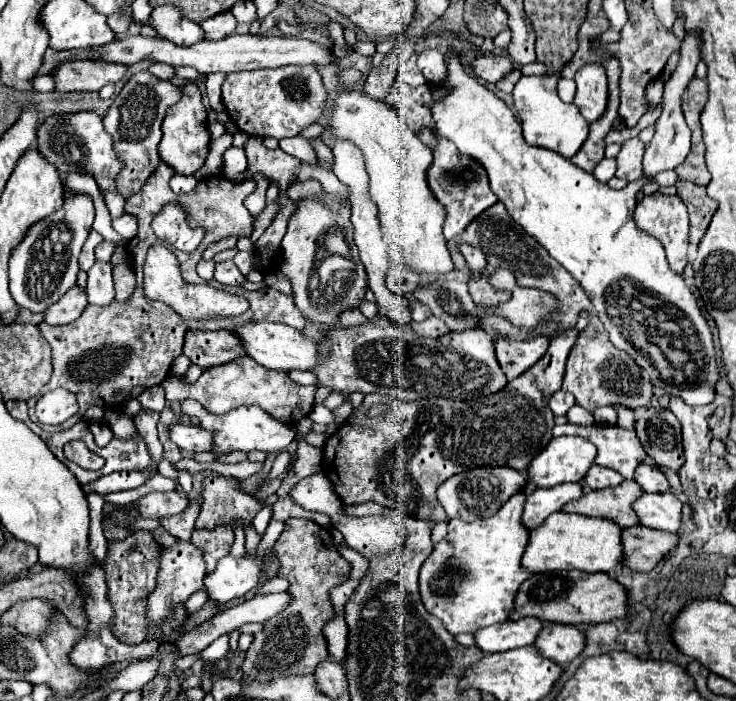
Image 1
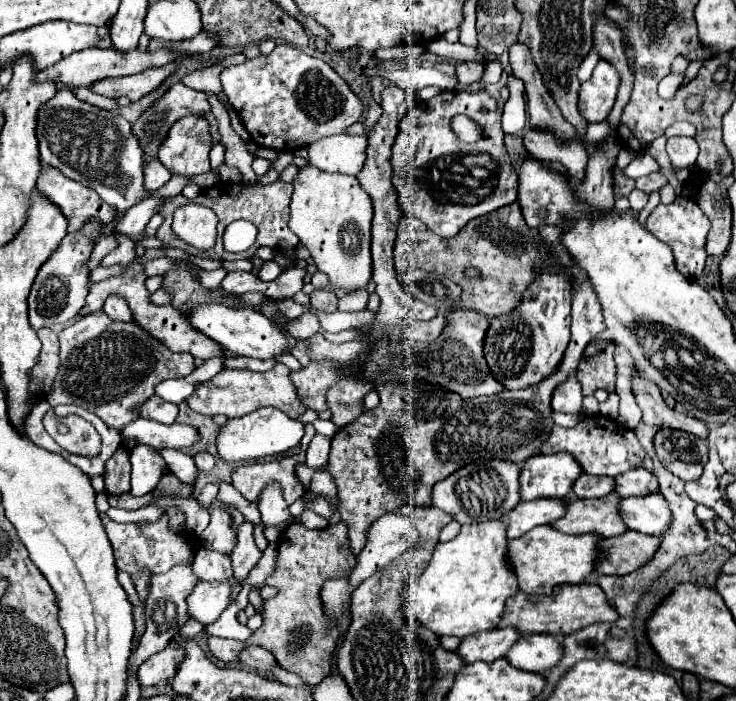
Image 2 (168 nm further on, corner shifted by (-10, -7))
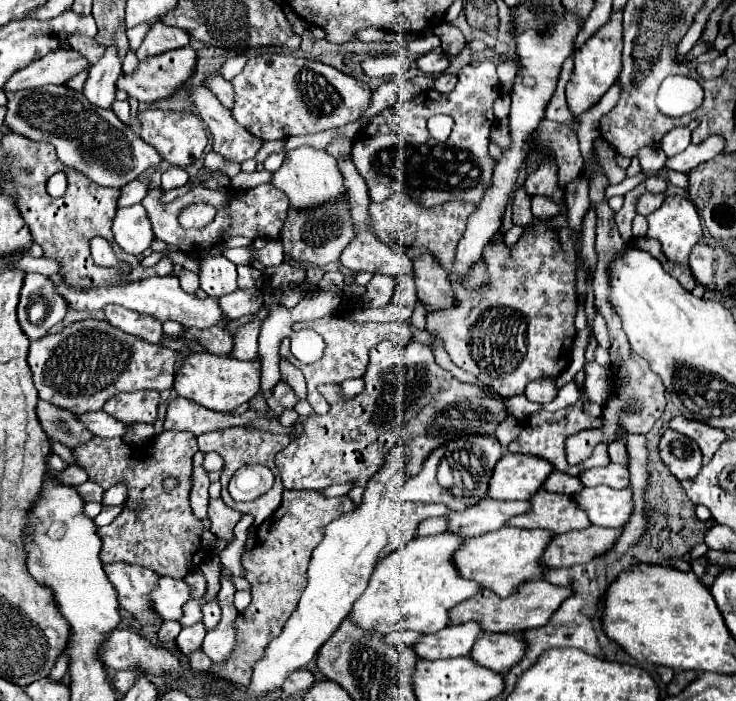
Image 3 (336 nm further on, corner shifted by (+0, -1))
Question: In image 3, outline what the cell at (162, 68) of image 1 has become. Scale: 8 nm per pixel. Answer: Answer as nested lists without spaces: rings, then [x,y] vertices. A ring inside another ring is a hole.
[[[210,75],[206,81],[204,81],[204,87],[208,87],[216,97],[218,101],[226,107],[226,109],[232,109],[232,103],[234,103],[234,89],[232,85],[220,77],[220,75]]]

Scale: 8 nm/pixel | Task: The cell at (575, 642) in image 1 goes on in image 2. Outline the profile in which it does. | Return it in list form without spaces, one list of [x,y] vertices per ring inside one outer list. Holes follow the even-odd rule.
[[[522,635],[504,655],[504,659],[522,671],[542,673],[556,665],[562,655],[562,647],[552,635]]]

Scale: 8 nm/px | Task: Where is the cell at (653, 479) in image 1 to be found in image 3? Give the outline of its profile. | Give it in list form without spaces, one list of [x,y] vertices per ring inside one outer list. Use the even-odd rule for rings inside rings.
[[[614,465],[588,469],[580,475],[580,481],[584,487],[596,487],[596,485],[608,485],[612,489],[624,489],[630,485],[630,471],[626,465]]]

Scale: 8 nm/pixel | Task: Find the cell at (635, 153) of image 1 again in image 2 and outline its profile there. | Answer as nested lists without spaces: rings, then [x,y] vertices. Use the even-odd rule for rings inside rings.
[[[656,171],[656,173],[648,175],[648,177],[640,177],[640,179],[636,179],[636,189],[642,189],[644,193],[648,193],[648,195],[650,195],[652,191],[662,189],[666,183],[668,183],[668,179],[664,177],[664,173]]]

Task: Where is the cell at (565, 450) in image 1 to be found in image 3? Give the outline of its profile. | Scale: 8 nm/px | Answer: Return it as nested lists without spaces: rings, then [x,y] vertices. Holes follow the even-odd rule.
[[[504,453],[490,479],[488,497],[508,501],[530,499],[542,489],[546,477],[552,471],[554,467],[548,461],[542,461],[542,457]]]

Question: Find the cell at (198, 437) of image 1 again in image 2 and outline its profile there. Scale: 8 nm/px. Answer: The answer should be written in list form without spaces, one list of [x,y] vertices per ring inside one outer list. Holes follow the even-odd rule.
[[[142,417],[130,421],[118,433],[124,441],[134,441],[136,445],[150,445],[154,449],[188,449],[200,439],[198,431],[190,425],[160,425]]]

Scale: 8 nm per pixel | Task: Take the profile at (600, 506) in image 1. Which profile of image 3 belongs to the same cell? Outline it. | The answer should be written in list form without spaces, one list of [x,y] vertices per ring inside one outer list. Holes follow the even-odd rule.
[[[540,489],[532,499],[532,509],[524,515],[512,517],[508,525],[526,529],[548,529],[554,533],[568,533],[590,527],[590,519],[574,505],[574,497],[550,493]]]

